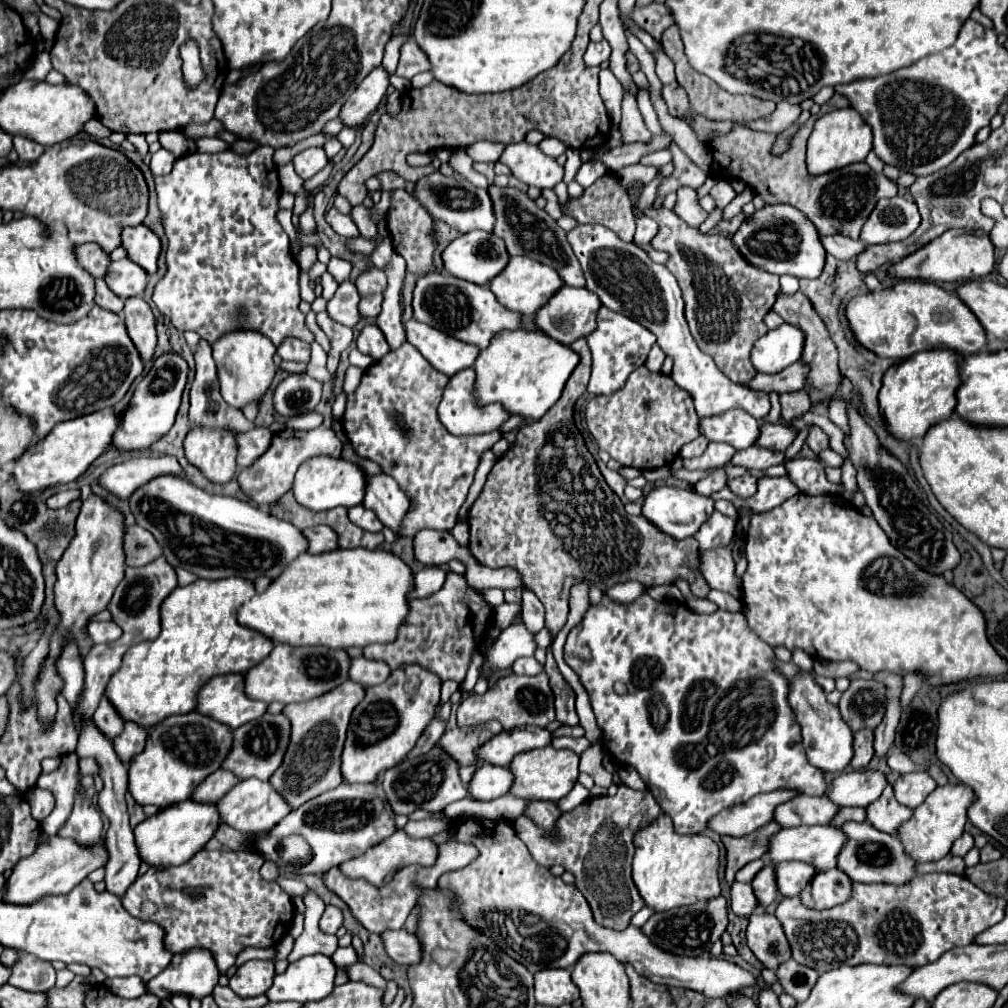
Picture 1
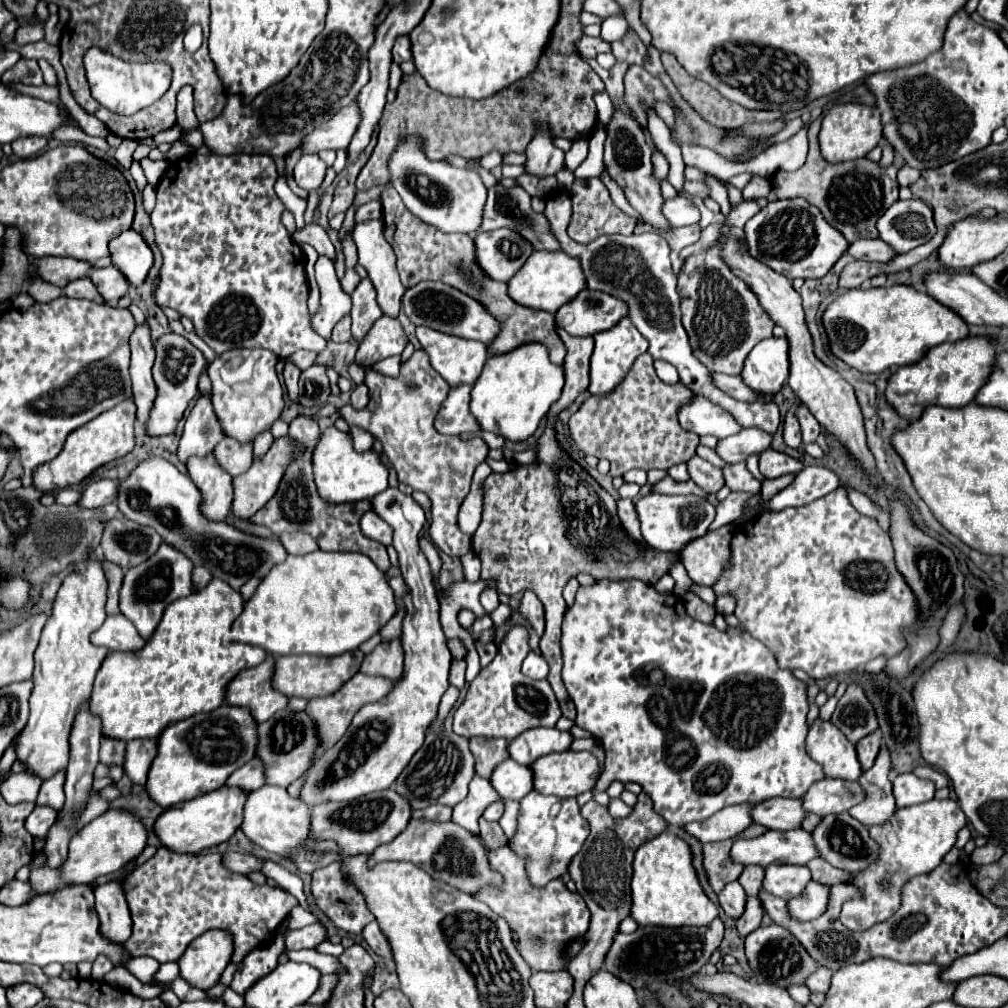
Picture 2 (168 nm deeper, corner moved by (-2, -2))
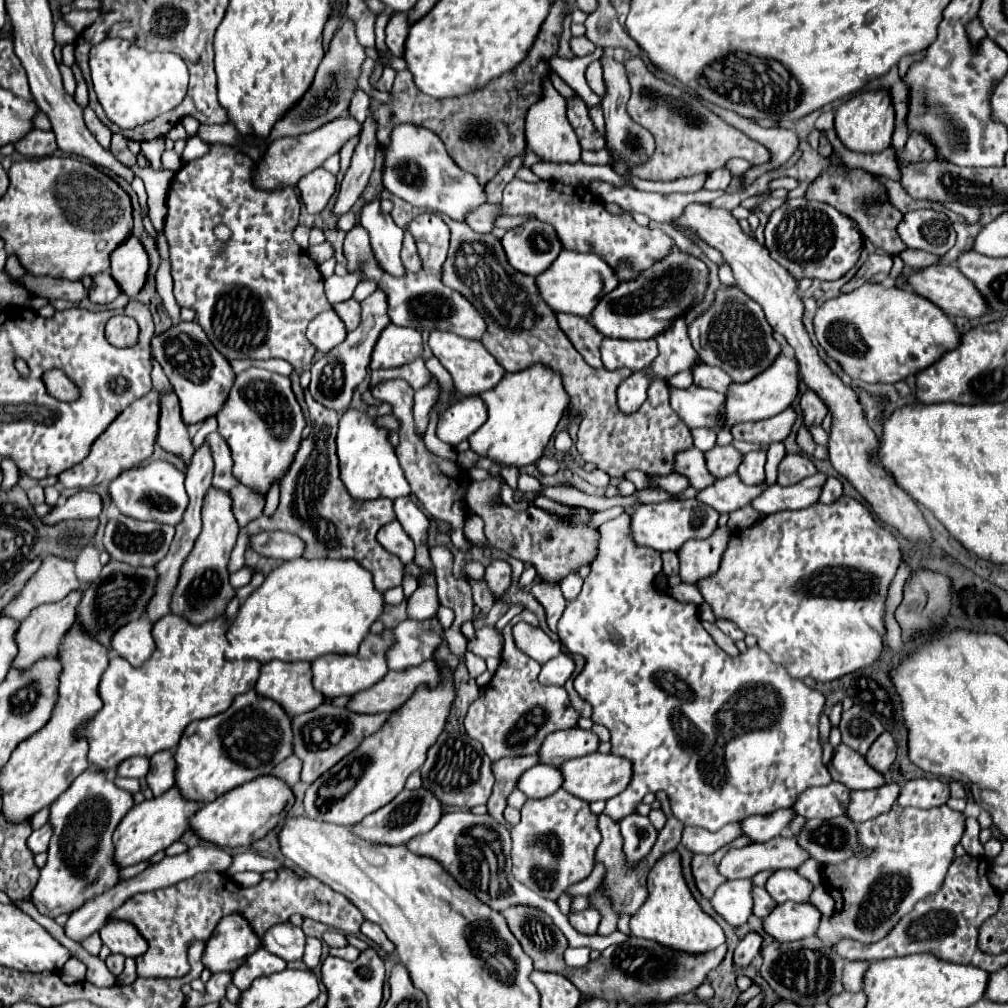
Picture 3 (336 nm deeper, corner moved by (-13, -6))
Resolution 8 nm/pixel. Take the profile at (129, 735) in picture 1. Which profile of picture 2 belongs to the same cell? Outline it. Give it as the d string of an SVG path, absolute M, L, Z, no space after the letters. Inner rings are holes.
M136 739L126 747L126 763L124 771L132 779L132 783L144 787L148 779L148 767L156 757L156 741L154 739Z

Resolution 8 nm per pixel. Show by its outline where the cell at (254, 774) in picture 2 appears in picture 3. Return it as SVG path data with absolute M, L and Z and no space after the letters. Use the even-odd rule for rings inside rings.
M291 755L291 757L287 757L285 761L281 761L279 765L275 765L269 775L277 777L277 779L281 779L283 783L287 783L289 787L293 787L293 785L299 781L299 767L301 767L299 759L295 759L295 755Z

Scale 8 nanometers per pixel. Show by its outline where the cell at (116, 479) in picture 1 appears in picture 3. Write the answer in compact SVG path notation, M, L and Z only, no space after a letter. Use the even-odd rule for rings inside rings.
M79 491L71 495L65 503L57 505L47 517L43 517L45 523L59 523L65 519L97 519L103 511L103 499L99 493L91 491Z

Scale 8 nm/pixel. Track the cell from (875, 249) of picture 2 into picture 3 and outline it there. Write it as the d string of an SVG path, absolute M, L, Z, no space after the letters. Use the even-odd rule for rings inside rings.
M905 249L899 253L901 261L907 265L907 267L913 267L913 269L923 269L923 267L929 267L933 263L939 261L937 255L931 255L931 253L923 253L923 251L915 251L915 249Z

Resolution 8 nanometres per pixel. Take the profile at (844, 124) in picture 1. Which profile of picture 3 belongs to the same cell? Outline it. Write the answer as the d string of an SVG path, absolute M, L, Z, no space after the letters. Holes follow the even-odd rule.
M865 91L849 101L841 103L835 113L835 133L839 141L855 153L881 153L891 145L891 135L895 129L895 111L889 99L889 93L883 91Z

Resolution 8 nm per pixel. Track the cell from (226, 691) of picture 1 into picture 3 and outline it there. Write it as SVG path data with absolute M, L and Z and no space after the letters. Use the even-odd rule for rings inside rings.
M275 659L261 667L255 691L279 703L289 717L323 703L323 695L311 687L311 663L283 663Z

